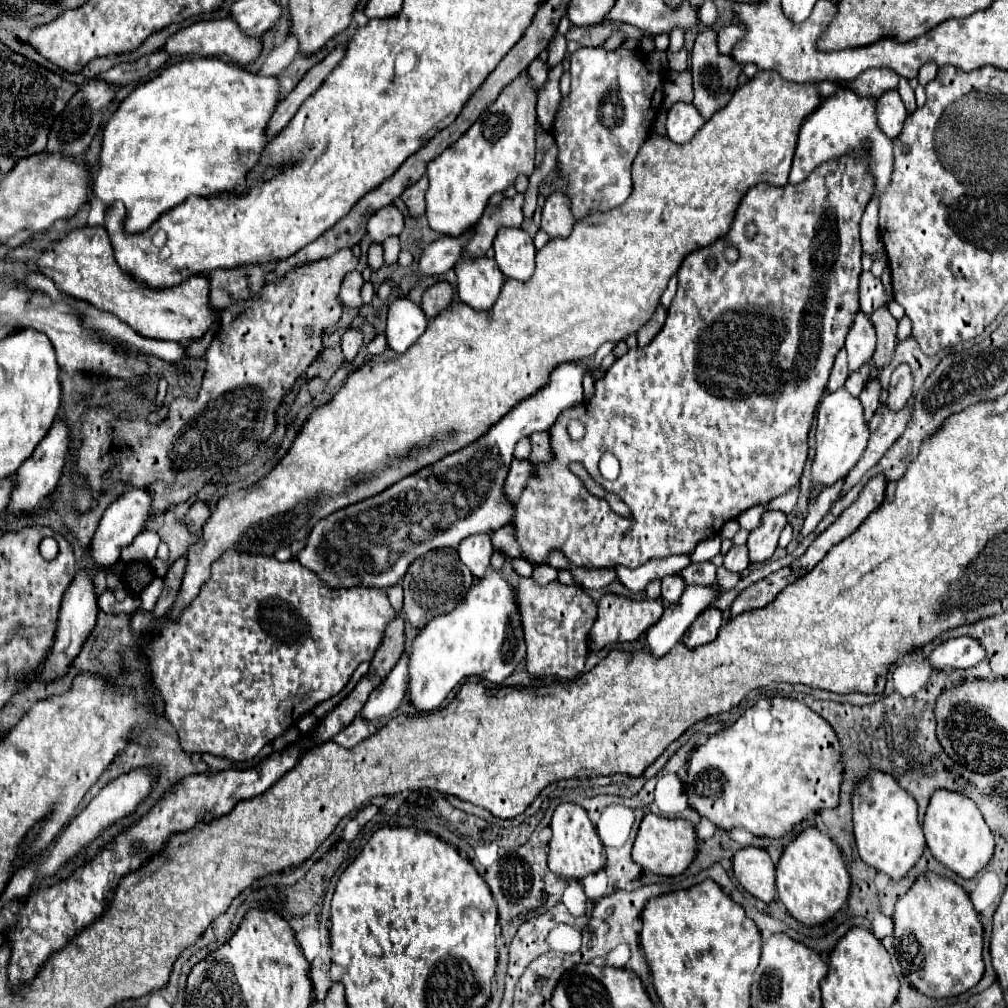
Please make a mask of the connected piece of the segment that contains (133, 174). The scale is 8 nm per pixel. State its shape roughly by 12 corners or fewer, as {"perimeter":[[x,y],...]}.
{"perimeter":[[184,59],[106,121],[92,197],[138,233],[242,191],[274,77]]}

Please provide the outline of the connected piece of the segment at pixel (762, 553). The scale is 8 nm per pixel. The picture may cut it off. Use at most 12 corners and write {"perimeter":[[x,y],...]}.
{"perimeter":[[786,513],[762,515],[750,533],[750,561],[766,561],[778,547]]}

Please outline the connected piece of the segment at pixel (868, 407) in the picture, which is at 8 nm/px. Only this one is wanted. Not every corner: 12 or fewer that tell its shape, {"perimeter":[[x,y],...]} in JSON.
{"perimeter":[[878,379],[866,383],[860,393],[864,417],[870,421],[880,407],[882,385]]}

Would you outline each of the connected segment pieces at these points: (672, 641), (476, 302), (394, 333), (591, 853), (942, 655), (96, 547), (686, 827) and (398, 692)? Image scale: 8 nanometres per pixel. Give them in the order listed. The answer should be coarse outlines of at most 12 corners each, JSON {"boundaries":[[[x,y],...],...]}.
{"boundaries":[[[688,585],[646,631],[646,649],[666,655],[720,597],[718,585]],[[492,257],[456,265],[458,297],[488,309],[504,283]],[[408,297],[388,309],[388,347],[404,353],[428,319]],[[560,803],[550,823],[548,867],[582,881],[604,867],[584,807]],[[952,637],[930,655],[934,669],[968,669],[984,659],[982,643]],[[132,487],[108,505],[90,541],[112,567],[146,531],[154,491]],[[642,819],[632,859],[644,871],[674,877],[696,855],[684,819]],[[410,651],[366,701],[360,717],[390,717],[406,701]]]}

